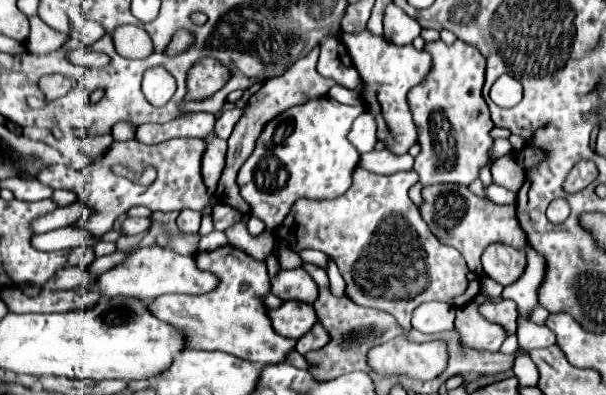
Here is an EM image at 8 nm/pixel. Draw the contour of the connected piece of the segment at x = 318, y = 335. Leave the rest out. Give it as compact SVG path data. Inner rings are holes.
M317 323L313 327L313 331L309 331L307 335L303 335L303 339L297 341L297 351L301 355L305 355L307 351L317 351L317 349L323 349L327 343L331 341L331 335L327 333L325 327L321 327L321 323Z

